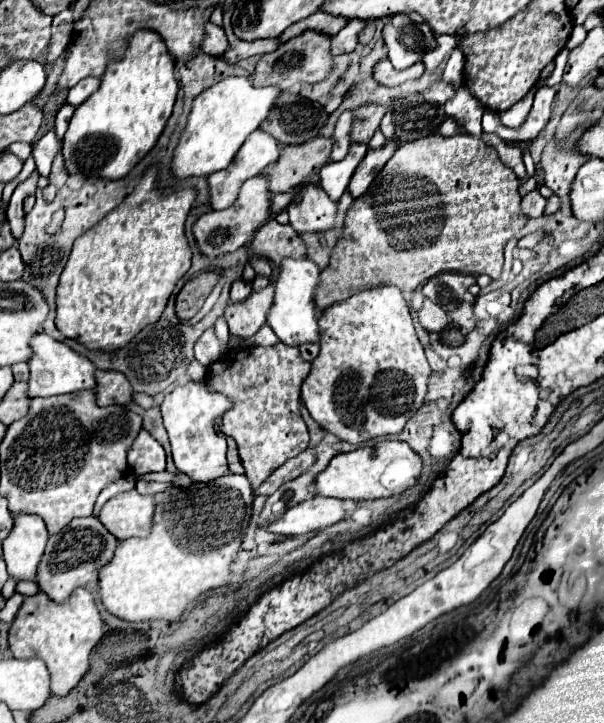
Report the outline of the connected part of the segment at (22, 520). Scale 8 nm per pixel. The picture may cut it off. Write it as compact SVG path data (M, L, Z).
M35 514L15 516L15 526L7 540L3 542L3 556L7 562L7 572L17 582L35 580L37 564L43 556L47 544L45 522Z

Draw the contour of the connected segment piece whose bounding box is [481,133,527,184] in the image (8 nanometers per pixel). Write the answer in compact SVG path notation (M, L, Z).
M484 133L481 138L485 144L493 146L499 154L501 161L505 165L512 165L512 169L517 174L520 183L522 184L526 177L526 168L522 160L522 150L518 146L506 144L496 134Z

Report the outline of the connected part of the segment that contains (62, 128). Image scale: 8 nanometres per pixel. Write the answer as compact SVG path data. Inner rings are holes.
M65 104L65 106L57 112L57 118L55 118L55 132L57 132L57 138L59 138L59 140L61 140L63 134L67 132L67 126L69 126L69 120L71 120L73 112L75 112L75 106L71 106L71 104Z

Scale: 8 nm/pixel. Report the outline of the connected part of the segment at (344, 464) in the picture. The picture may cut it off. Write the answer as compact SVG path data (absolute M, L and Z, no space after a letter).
M381 440L373 446L363 446L351 452L337 454L331 464L317 476L315 490L321 496L345 498L345 500L375 500L403 494L413 488L421 476L423 460L407 444L399 440Z

